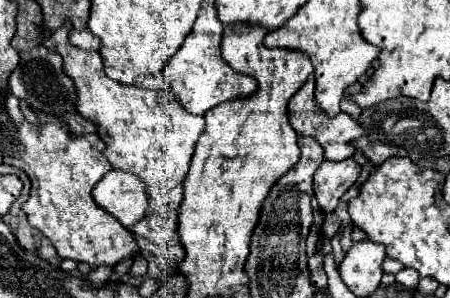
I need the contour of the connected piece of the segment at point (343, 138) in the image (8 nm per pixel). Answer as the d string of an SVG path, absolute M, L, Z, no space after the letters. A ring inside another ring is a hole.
M311 74L311 76L307 78L307 82L303 84L303 88L289 100L287 110L289 110L291 126L297 130L297 134L313 136L313 138L323 146L327 160L337 162L337 160L343 160L343 158L353 156L355 146L353 146L353 144L347 144L347 142L361 138L361 136L363 136L363 128L359 126L359 122L357 122L353 116L349 116L349 114L345 114L345 112L339 112L337 116L327 116L327 114L319 108L313 92L315 92L315 76Z

